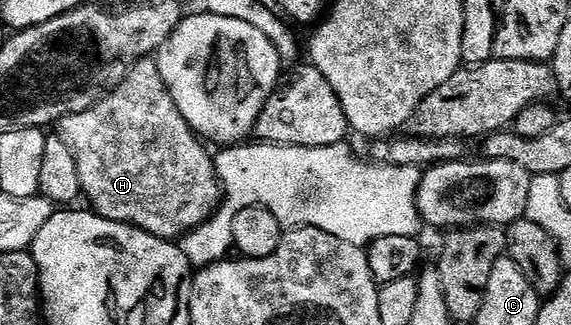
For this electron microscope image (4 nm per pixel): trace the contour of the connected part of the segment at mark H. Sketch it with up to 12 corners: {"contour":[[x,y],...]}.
{"contour":[[153,58],[56,131],[85,202],[178,241],[224,198]]}

